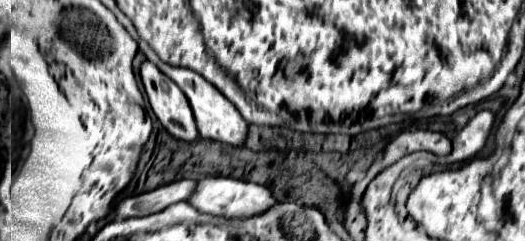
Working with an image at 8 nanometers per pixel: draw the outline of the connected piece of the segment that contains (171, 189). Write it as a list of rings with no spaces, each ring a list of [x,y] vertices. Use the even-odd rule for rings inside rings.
[[[183,179],[183,181],[157,187],[155,191],[149,191],[149,193],[127,197],[117,205],[117,215],[121,219],[127,219],[127,217],[145,217],[149,213],[159,213],[173,203],[187,201],[195,193],[193,191],[195,187],[197,187],[195,181]]]

